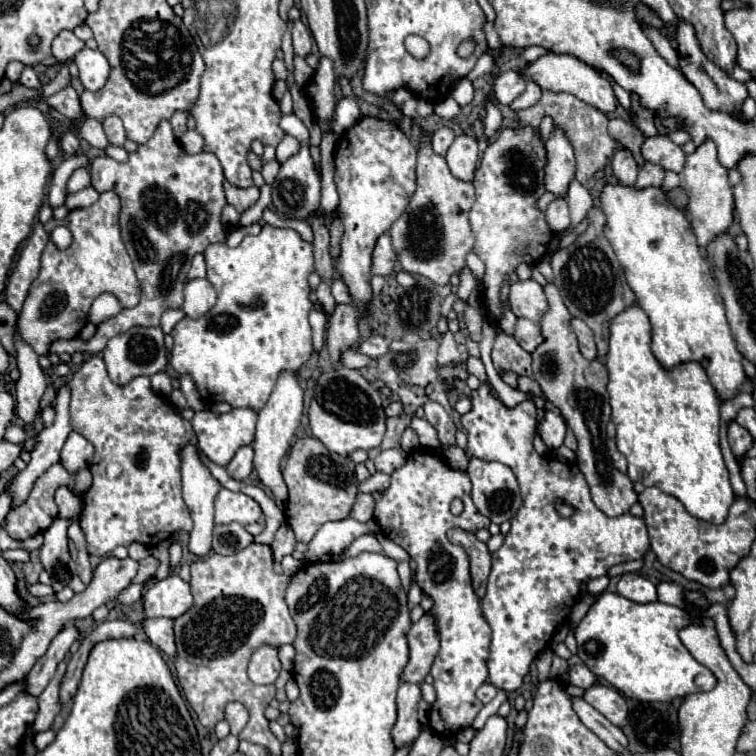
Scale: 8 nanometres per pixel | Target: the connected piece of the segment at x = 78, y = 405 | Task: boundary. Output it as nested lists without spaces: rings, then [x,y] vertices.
[[[100,355],[84,361],[68,381],[68,387],[72,393],[72,429],[82,433],[96,449],[90,463],[94,481],[92,487],[82,495],[80,511],[80,527],[84,531],[88,553],[96,557],[108,557],[118,545],[130,547],[132,543],[142,543],[146,547],[154,547],[166,541],[172,533],[190,531],[192,519],[182,499],[180,479],[180,449],[194,437],[190,421],[182,419],[166,399],[152,391],[148,377],[136,377],[124,387],[112,383]]]

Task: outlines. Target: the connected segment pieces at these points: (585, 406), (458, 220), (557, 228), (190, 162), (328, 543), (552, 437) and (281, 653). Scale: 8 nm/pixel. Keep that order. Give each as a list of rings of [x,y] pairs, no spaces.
[[[554,285],[544,287],[550,309],[546,317],[542,317],[542,335],[546,341],[532,353],[532,371],[534,379],[546,393],[546,397],[560,409],[562,417],[570,425],[576,435],[576,465],[582,471],[590,491],[592,501],[598,509],[602,509],[608,517],[618,517],[626,513],[636,503],[636,491],[632,489],[632,481],[626,473],[618,473],[614,469],[608,447],[606,447],[606,425],[610,421],[610,403],[608,403],[608,369],[604,361],[588,361],[578,351],[578,341],[570,327],[572,315],[566,309],[560,291]]]
[[[422,137],[420,141],[422,147],[416,165],[418,187],[402,217],[394,221],[390,235],[398,259],[408,273],[428,277],[436,285],[448,285],[450,275],[460,273],[466,265],[466,253],[472,251],[474,245],[474,235],[468,223],[468,211],[474,203],[474,185],[458,181],[450,173],[446,159],[432,151],[428,137]]]
[[[556,199],[546,209],[546,221],[554,233],[560,233],[570,227],[570,213],[564,199]]]
[[[162,121],[158,125],[158,129],[154,131],[152,139],[146,141],[144,145],[138,147],[136,153],[130,153],[126,163],[118,163],[106,155],[96,157],[90,163],[90,175],[92,175],[92,187],[102,191],[114,191],[120,197],[120,229],[122,229],[122,239],[126,245],[128,255],[134,261],[136,267],[136,275],[142,287],[142,299],[136,307],[132,309],[122,309],[114,319],[106,319],[104,323],[98,325],[98,331],[92,339],[82,341],[80,337],[76,339],[68,339],[68,341],[54,341],[54,345],[50,347],[50,353],[100,353],[104,351],[104,347],[108,345],[108,339],[112,339],[114,335],[120,335],[136,325],[140,327],[158,327],[160,325],[160,317],[166,309],[176,309],[182,307],[184,301],[184,285],[186,285],[186,275],[192,263],[192,257],[196,253],[206,251],[206,247],[214,241],[224,241],[226,239],[226,229],[220,221],[220,213],[222,207],[226,205],[226,197],[224,197],[224,173],[222,173],[222,165],[218,161],[218,157],[214,153],[198,153],[198,155],[190,155],[186,153],[180,143],[176,141],[172,127],[168,121]]]
[[[348,517],[346,521],[330,521],[322,525],[322,529],[308,543],[308,551],[304,553],[306,561],[314,563],[324,555],[336,555],[342,549],[346,549],[354,539],[366,533],[382,533],[382,531],[374,519],[370,519],[368,523],[360,523],[352,517]]]
[[[546,411],[544,419],[540,421],[538,433],[540,433],[540,439],[544,441],[544,445],[548,449],[558,449],[564,443],[566,423],[564,423],[564,419],[560,415],[556,415],[552,411]]]
[[[282,645],[282,647],[278,649],[278,659],[280,659],[280,663],[282,663],[282,671],[280,671],[280,677],[278,677],[278,681],[276,681],[276,689],[278,689],[276,699],[278,699],[278,701],[284,701],[284,699],[286,699],[284,685],[286,685],[286,681],[292,677],[294,647],[292,647],[292,645]]]

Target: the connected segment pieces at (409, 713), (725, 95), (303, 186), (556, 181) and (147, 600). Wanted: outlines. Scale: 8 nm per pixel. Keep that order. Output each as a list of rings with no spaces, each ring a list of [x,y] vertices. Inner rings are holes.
[[[402,681],[398,689],[398,721],[392,729],[392,737],[396,747],[414,741],[420,735],[418,723],[418,701],[422,699],[420,685]]]
[[[680,21],[680,25],[678,25],[678,45],[682,45],[682,53],[686,53],[686,57],[690,57],[690,65],[686,65],[686,61],[680,59],[682,73],[684,73],[686,79],[698,89],[698,93],[702,95],[704,105],[706,105],[708,109],[714,109],[714,111],[726,111],[726,113],[736,113],[736,111],[740,111],[744,99],[748,97],[746,85],[734,81],[734,79],[730,79],[726,73],[722,73],[722,69],[718,69],[710,59],[706,59],[706,55],[698,49],[698,41],[696,41],[696,37],[694,37],[692,25],[686,25],[684,21]]]
[[[308,147],[300,149],[294,157],[280,165],[280,171],[272,183],[272,205],[280,215],[290,219],[308,219],[312,213],[316,213],[320,205],[320,177],[314,171]]]
[[[560,127],[552,129],[552,135],[546,141],[546,151],[546,189],[558,197],[566,197],[570,181],[576,173],[576,161],[572,143]]]
[[[170,575],[152,585],[142,599],[146,617],[168,617],[178,619],[192,607],[190,585],[178,575]]]

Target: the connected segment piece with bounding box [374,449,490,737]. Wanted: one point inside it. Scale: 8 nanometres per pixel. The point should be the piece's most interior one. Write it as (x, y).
(414, 511)

